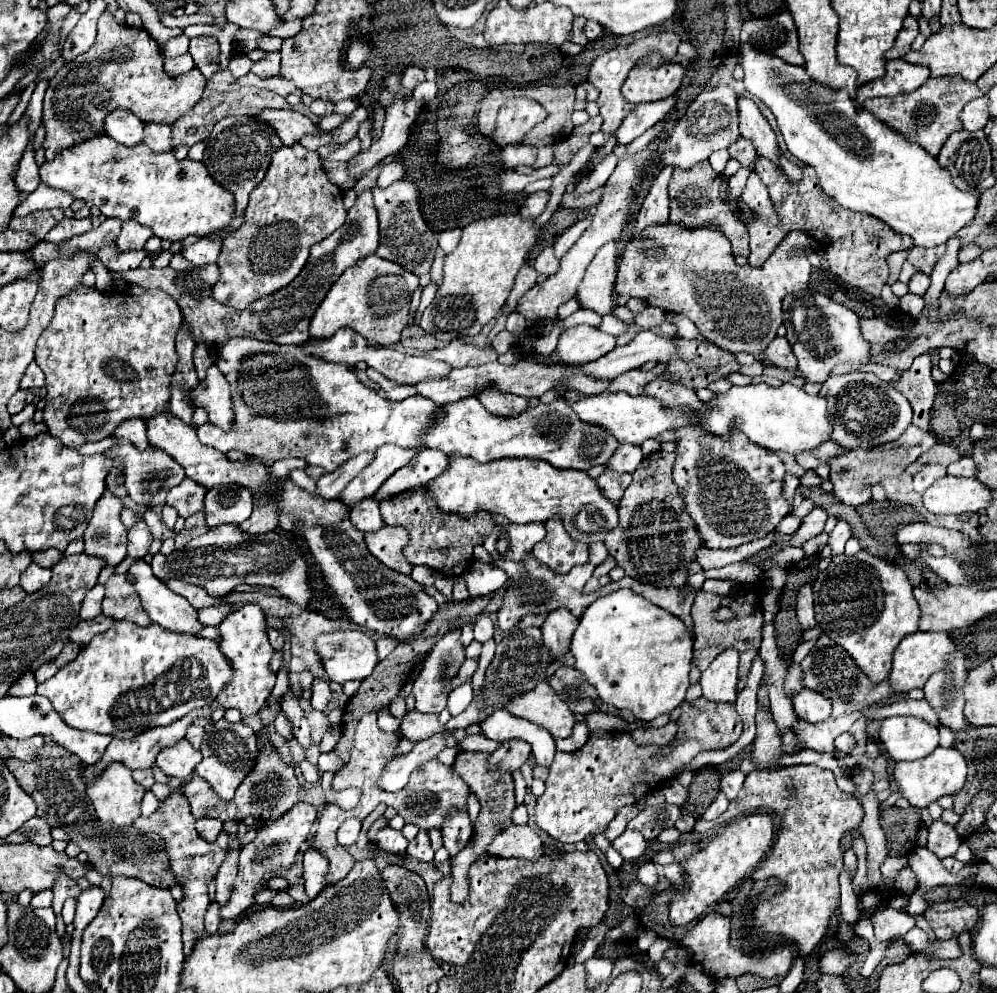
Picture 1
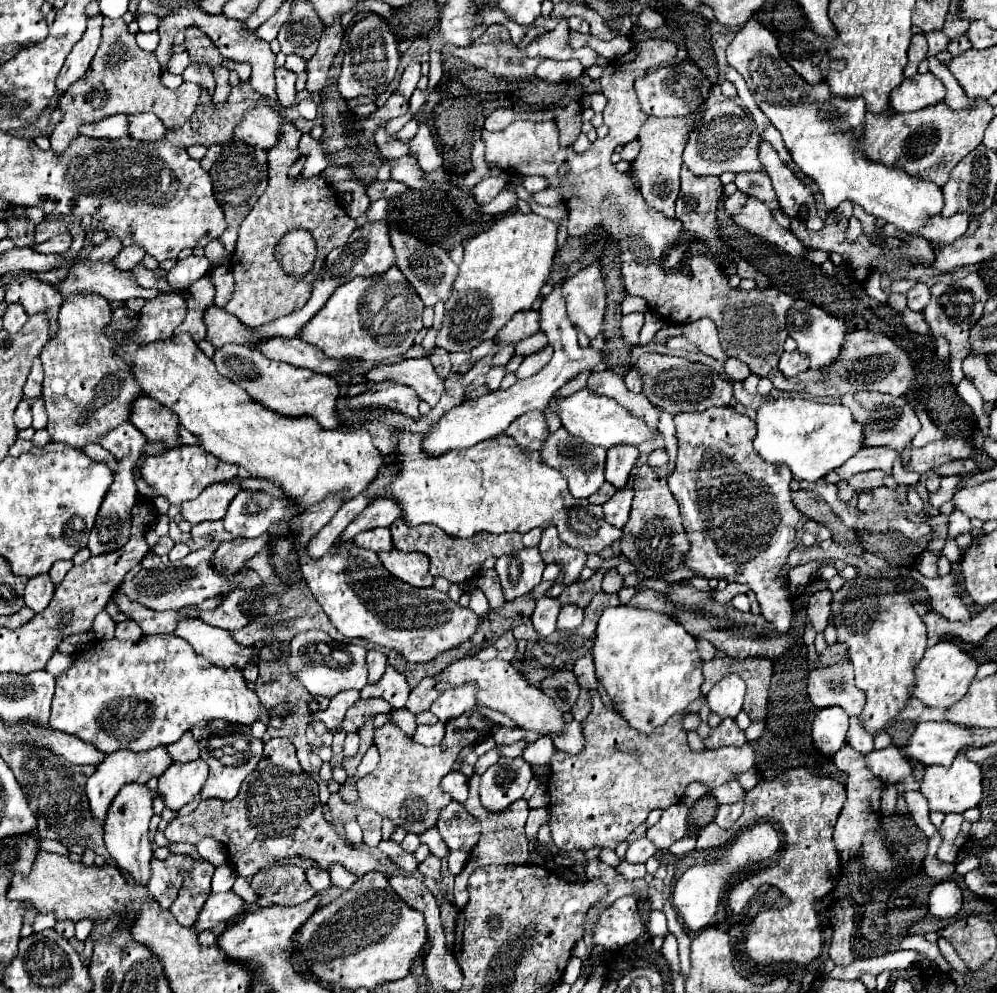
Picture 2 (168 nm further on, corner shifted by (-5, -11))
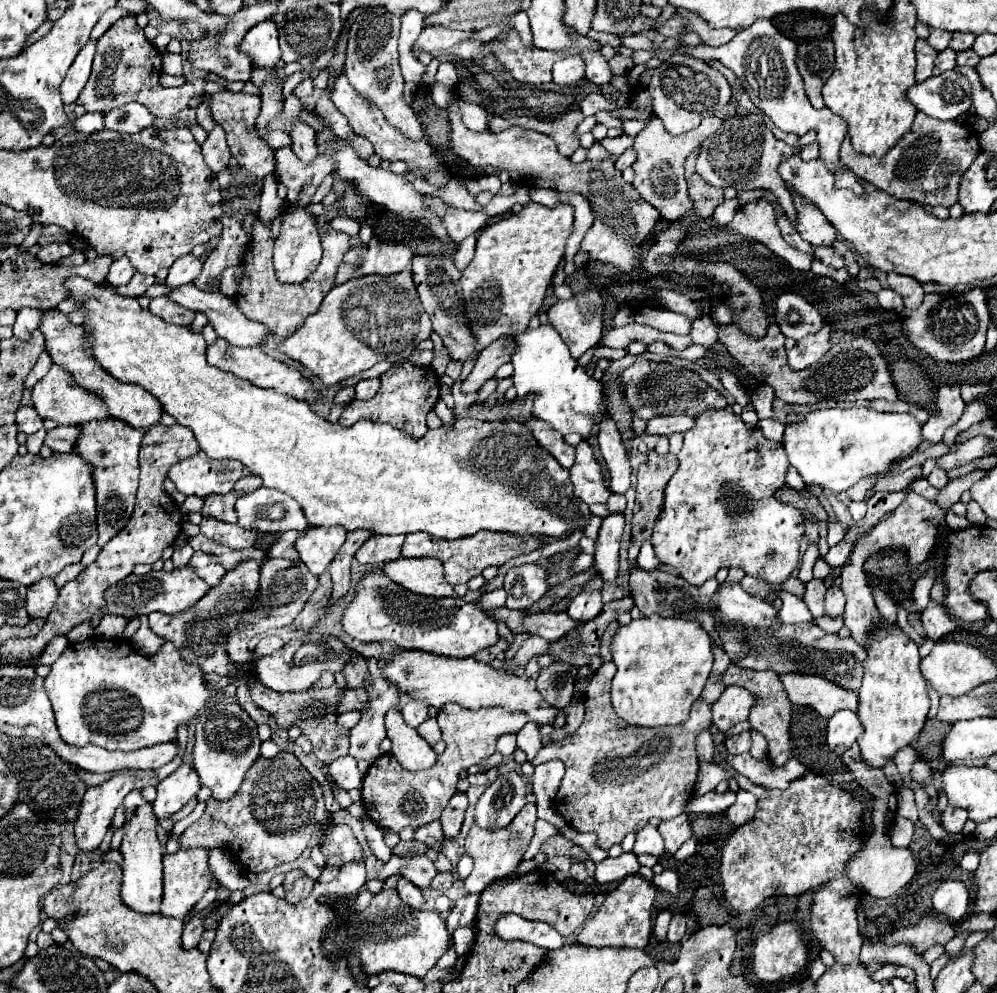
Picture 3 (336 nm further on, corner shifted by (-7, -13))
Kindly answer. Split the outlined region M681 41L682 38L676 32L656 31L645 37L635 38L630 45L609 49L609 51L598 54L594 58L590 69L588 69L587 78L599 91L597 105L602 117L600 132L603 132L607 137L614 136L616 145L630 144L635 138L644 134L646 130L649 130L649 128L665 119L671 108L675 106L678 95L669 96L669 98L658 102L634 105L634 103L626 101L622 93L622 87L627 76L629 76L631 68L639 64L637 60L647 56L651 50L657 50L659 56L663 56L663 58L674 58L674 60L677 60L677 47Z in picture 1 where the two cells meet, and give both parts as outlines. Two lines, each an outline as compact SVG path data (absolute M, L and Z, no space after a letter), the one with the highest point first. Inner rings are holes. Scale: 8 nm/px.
M656 31L645 37L635 38L630 45L624 45L623 47L615 47L598 54L594 58L593 63L588 69L588 80L593 84L599 91L599 97L597 98L597 105L599 113L602 117L602 126L600 132L603 132L607 137L613 136L614 132L618 130L624 118L634 110L634 103L626 101L622 93L622 87L625 83L627 76L633 66L638 65L637 60L641 60L643 56L647 56L651 50L657 50L659 56L663 58L678 58L679 43L682 38L677 35L676 32L672 31Z
M678 95L669 96L658 102L634 105L634 110L624 118L623 123L613 136L616 145L628 145L635 138L644 134L652 126L667 117L668 112L675 106Z

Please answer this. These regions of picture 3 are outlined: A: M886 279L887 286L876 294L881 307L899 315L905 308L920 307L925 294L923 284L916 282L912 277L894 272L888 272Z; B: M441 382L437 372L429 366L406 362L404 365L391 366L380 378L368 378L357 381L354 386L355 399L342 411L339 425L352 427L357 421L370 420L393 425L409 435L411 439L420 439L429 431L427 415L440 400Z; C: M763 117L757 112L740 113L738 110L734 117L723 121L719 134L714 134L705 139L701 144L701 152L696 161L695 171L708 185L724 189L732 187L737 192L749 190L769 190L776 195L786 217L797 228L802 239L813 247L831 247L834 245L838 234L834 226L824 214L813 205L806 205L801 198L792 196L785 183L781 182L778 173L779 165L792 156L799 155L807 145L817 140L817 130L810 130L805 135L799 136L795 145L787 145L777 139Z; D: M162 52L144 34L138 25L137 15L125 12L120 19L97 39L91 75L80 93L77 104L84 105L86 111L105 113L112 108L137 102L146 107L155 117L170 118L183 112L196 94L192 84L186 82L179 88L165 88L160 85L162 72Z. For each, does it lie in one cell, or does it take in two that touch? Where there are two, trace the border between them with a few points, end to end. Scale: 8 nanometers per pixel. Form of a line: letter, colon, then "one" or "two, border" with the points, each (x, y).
A: two, border (886, 287), (891, 288), (901, 297), (905, 307)
B: two, border (379, 378), (379, 386), (370, 398), (355, 399)
C: two, border (793, 196), (792, 201), (796, 211), (797, 227)
D: one

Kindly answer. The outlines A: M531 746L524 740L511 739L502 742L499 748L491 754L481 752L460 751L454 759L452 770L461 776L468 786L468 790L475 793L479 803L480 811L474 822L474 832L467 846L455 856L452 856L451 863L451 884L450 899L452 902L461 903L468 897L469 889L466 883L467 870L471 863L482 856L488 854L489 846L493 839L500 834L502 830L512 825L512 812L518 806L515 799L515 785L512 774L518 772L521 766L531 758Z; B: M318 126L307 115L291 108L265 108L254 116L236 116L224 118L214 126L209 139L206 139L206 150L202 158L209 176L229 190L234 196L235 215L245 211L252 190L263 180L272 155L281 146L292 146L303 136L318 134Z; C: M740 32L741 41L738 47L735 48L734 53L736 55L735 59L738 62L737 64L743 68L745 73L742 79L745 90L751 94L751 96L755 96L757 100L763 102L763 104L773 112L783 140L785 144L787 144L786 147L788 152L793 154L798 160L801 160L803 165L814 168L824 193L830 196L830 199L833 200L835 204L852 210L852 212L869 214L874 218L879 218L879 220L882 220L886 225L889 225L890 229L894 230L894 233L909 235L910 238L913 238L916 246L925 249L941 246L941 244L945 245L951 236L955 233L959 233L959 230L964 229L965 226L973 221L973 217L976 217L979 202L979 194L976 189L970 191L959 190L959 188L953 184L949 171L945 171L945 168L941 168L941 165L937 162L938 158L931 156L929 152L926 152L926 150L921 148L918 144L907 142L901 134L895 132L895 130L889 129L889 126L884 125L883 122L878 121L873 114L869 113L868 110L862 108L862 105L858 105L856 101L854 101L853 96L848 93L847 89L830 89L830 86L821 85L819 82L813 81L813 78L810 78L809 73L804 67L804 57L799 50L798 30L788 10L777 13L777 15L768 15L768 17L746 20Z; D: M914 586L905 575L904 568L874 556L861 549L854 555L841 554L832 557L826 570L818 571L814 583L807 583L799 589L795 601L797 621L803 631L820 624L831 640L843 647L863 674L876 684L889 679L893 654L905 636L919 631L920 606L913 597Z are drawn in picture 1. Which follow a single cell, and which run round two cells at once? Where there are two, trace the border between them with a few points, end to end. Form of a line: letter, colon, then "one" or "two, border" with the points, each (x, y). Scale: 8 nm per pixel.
A: two, border (489, 754), (486, 758), (486, 766), (489, 770), (507, 772), (511, 775)
B: two, border (253, 116), (263, 121), (283, 145)
C: two, border (741, 41), (748, 40), (757, 49), (765, 53), (777, 55), (788, 63), (803, 67)
D: two, border (813, 584), (813, 611), (814, 618), (818, 623)

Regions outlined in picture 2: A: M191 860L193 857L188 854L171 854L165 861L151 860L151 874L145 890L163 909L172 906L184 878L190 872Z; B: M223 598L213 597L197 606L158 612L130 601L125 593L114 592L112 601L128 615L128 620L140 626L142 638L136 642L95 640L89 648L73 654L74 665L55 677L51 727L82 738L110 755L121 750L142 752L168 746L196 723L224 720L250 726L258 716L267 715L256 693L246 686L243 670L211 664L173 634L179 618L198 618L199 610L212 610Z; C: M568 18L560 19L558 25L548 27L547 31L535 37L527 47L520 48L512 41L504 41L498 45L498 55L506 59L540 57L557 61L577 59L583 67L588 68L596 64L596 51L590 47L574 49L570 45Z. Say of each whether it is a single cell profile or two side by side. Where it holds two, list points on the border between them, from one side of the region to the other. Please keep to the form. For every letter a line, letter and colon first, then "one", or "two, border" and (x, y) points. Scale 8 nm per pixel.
A: one
B: two, border (142, 634), (157, 634), (172, 634)
C: one

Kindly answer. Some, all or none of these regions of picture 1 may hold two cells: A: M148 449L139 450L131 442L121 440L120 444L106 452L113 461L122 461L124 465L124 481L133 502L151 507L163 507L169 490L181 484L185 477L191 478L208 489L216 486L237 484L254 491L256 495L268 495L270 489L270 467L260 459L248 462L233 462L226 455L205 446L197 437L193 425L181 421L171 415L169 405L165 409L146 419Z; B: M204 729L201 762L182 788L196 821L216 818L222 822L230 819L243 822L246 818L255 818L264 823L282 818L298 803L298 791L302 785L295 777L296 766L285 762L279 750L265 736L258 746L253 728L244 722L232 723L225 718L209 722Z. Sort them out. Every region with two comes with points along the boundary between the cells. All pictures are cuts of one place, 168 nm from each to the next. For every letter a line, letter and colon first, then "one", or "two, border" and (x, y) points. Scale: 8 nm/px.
A: two, border (150, 446), (152, 445), (168, 453), (184, 470), (186, 476)
B: two, border (259, 746), (252, 768), (228, 800), (219, 797), (202, 777), (195, 774)

